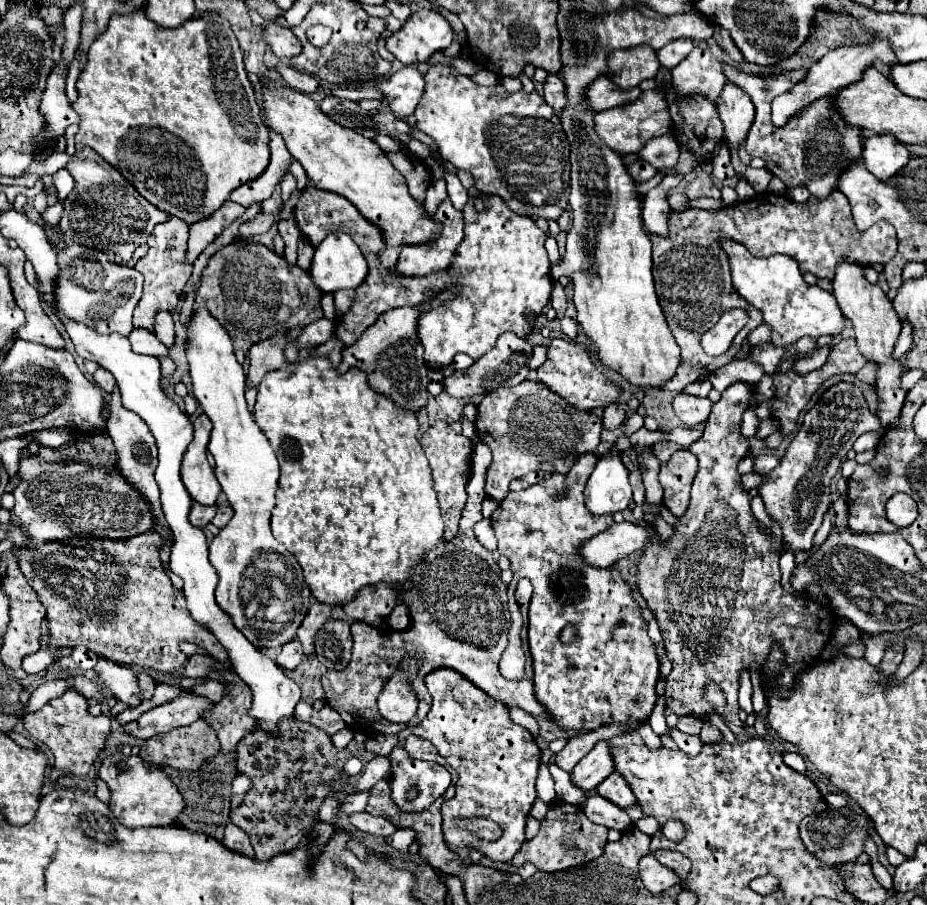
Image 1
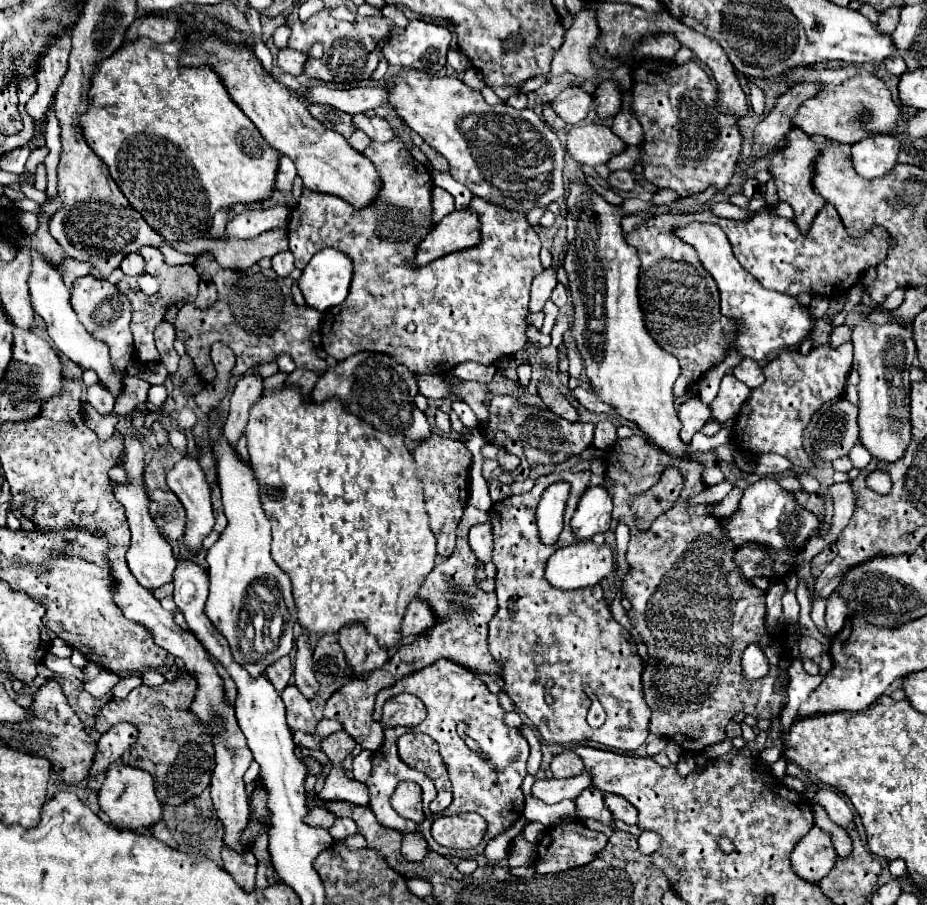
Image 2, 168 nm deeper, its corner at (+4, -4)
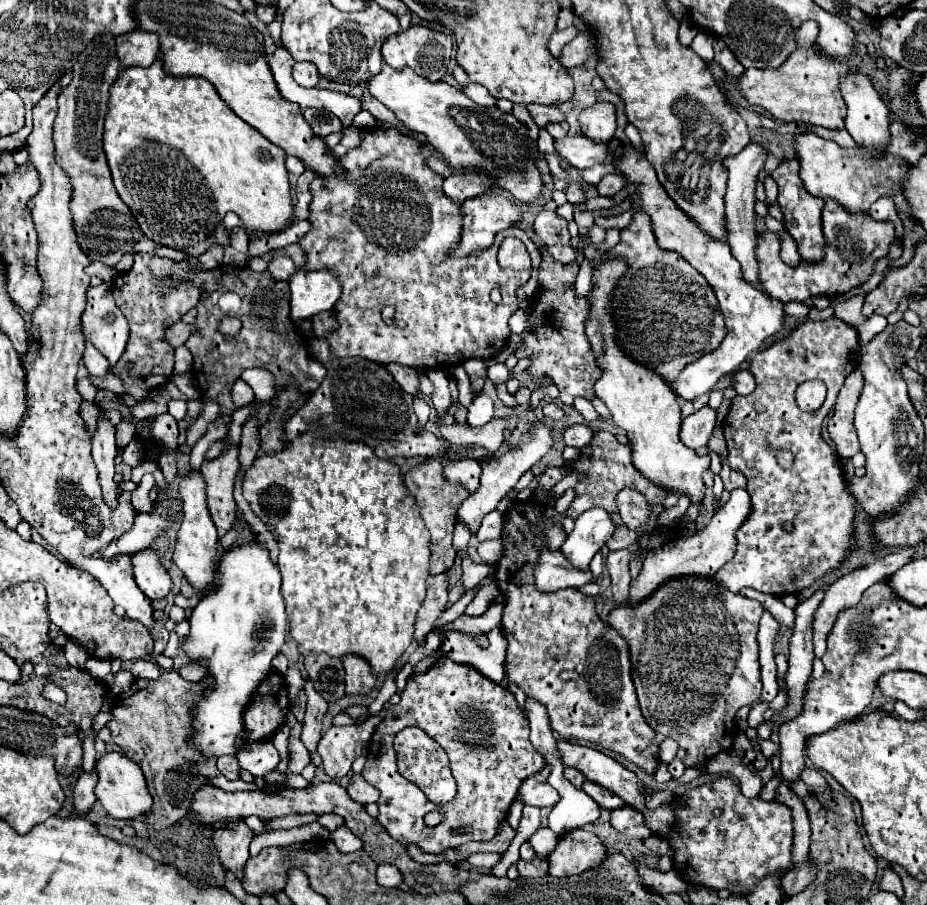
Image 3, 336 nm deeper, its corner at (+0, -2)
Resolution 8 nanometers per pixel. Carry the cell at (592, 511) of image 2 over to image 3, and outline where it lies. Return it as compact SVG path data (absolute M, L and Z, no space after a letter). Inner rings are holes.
M600 507L588 509L576 519L574 531L568 535L560 551L572 563L572 567L588 571L592 557L606 545L612 533L614 523L610 515Z

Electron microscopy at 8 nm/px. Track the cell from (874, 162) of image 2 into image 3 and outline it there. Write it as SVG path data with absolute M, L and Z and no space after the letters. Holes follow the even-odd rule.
M852 69L848 75L840 77L840 93L842 93L844 103L846 103L846 107L848 107L846 129L850 131L852 139L854 139L860 147L868 149L868 151L874 153L874 155L884 153L882 147L888 143L888 123L890 123L890 119L888 119L888 107L886 107L886 103L878 97L878 93L876 93L876 89L874 89L870 77L864 75L864 73L860 73L860 71L856 71L856 69Z

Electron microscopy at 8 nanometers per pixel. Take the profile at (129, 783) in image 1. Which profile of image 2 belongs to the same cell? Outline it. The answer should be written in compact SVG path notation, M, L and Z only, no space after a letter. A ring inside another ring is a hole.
M116 763L106 771L106 779L98 791L100 809L110 817L110 823L118 829L148 829L162 821L162 803L154 793L152 777L136 767Z

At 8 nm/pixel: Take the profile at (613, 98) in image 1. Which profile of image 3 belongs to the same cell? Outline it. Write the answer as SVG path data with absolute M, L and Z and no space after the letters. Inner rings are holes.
M526 105L530 117L538 127L546 127L548 123L560 123L564 119L562 111L558 107L546 107L546 105Z

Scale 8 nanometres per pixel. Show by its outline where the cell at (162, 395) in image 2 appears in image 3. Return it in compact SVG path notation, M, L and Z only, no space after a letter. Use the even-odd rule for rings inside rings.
M171 400L168 403L168 412L179 422L187 414L187 404L181 400Z

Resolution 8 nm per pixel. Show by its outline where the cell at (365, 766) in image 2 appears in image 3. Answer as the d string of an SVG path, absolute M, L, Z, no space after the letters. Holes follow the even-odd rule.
M352 775L350 779L350 785L346 787L348 795L354 799L354 801L360 801L360 803L376 803L378 799L378 793L364 781L362 775Z

